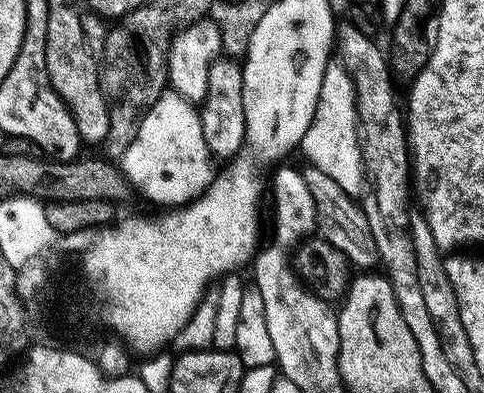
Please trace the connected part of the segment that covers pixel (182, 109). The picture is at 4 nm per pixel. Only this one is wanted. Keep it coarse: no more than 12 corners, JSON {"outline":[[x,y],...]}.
{"outline":[[164,91],[121,168],[155,207],[211,186],[200,110]]}

